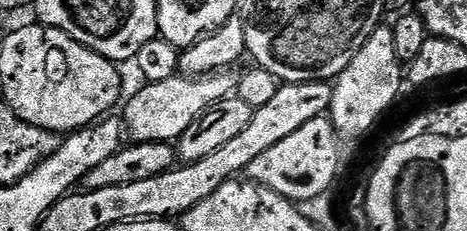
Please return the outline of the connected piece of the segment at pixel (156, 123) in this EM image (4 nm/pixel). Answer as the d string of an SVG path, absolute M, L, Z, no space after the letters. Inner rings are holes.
M219 70L208 76L191 78L181 74L168 78L164 82L143 83L142 89L131 98L127 99L126 116L124 115L124 132L135 144L144 142L160 142L170 144L177 142L204 114L204 110L211 108L216 102L227 99L235 91L236 76L233 71Z

